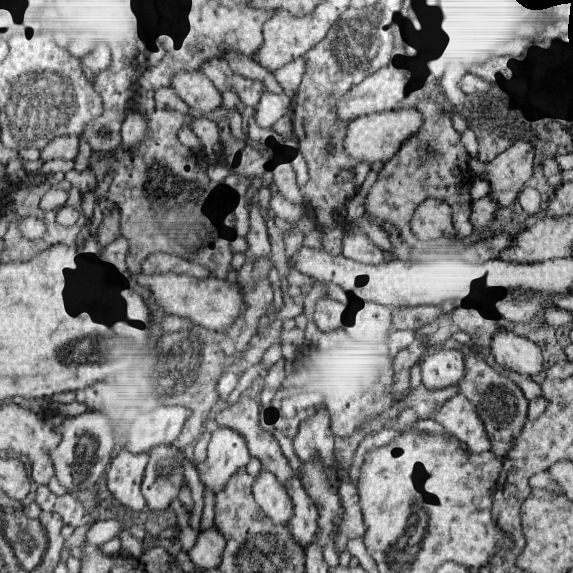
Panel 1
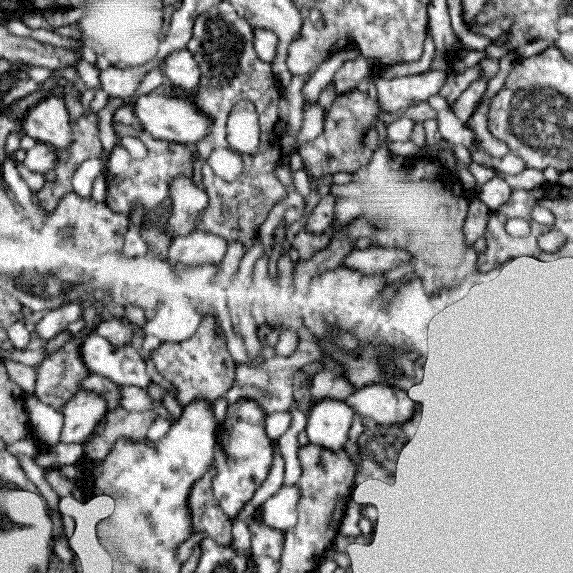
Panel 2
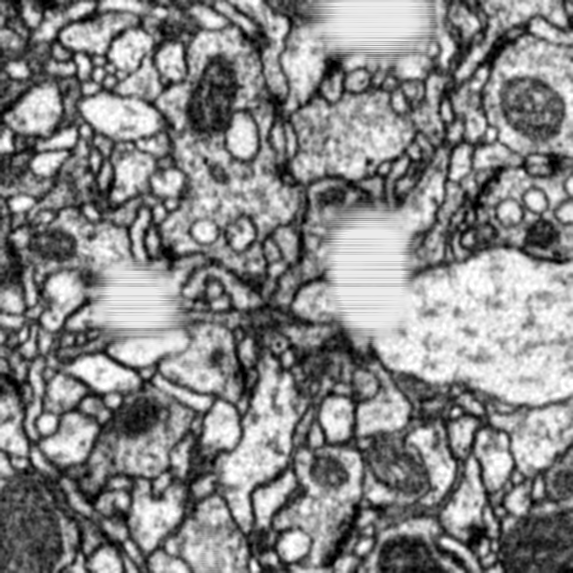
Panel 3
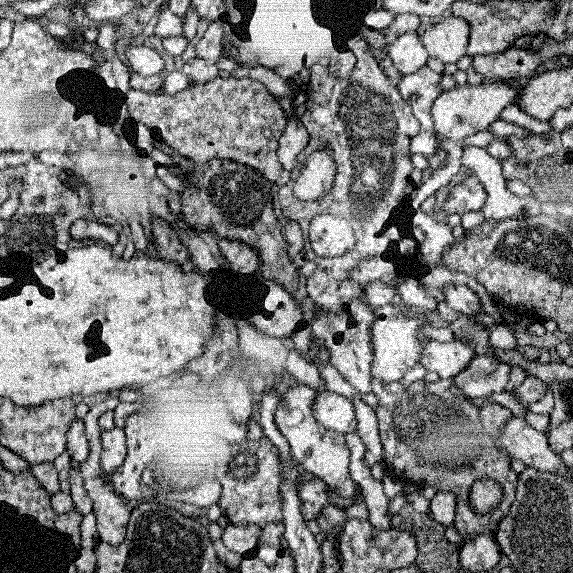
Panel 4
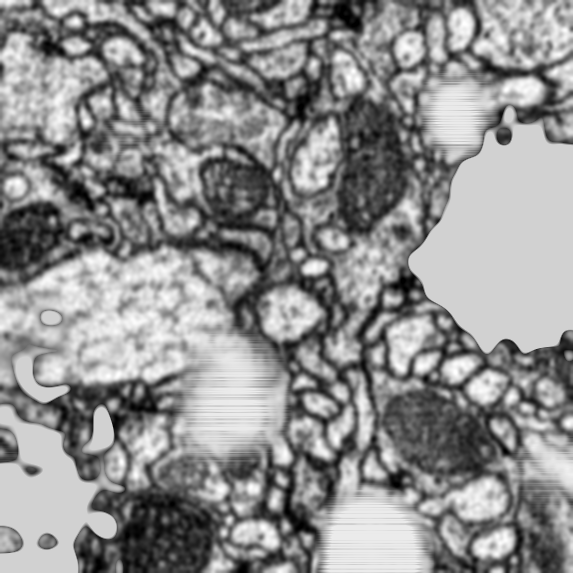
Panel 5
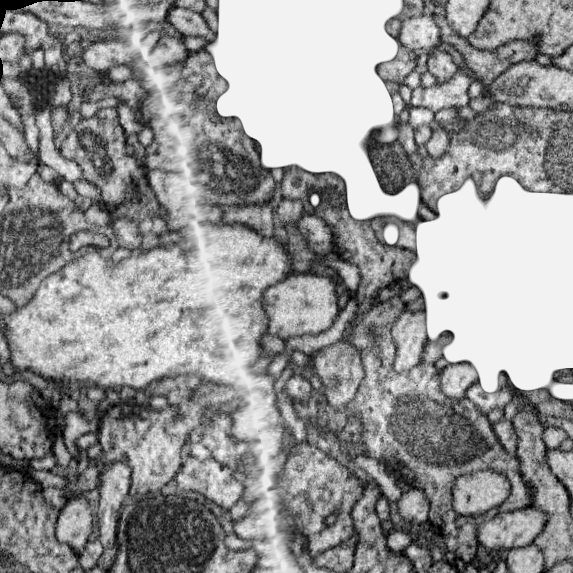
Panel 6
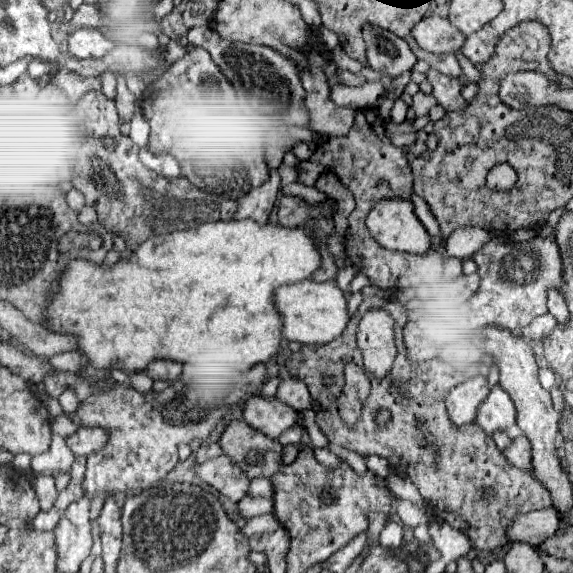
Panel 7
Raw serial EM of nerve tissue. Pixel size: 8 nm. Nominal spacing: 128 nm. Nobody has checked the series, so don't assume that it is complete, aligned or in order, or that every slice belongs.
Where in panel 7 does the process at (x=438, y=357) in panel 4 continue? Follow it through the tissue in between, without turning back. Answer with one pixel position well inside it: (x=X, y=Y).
(x=463, y=402)

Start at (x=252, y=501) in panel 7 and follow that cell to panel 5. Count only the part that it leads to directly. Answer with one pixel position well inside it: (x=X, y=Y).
(x=262, y=531)

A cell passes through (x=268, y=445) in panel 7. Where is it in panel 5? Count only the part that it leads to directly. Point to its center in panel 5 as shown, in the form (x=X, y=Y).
(x=247, y=469)

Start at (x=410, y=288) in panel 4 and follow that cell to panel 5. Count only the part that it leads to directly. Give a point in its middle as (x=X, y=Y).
(x=447, y=323)

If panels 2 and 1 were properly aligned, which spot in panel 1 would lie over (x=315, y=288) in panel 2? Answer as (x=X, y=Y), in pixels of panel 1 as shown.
(x=258, y=293)

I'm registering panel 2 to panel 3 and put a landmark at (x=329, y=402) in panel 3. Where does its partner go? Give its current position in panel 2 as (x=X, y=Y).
(x=317, y=387)

